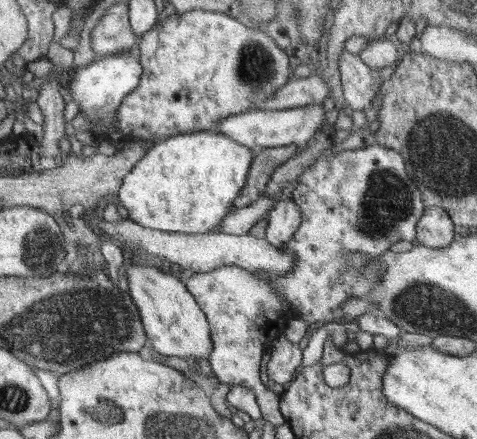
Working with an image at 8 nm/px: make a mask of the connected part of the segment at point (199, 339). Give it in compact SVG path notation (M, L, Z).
M150 262L145 265L125 266L121 275L128 276L129 291L135 306L141 312L146 336L158 354L178 356L189 361L201 358L209 360L213 351L213 337L208 317L179 277L165 273L159 265Z

